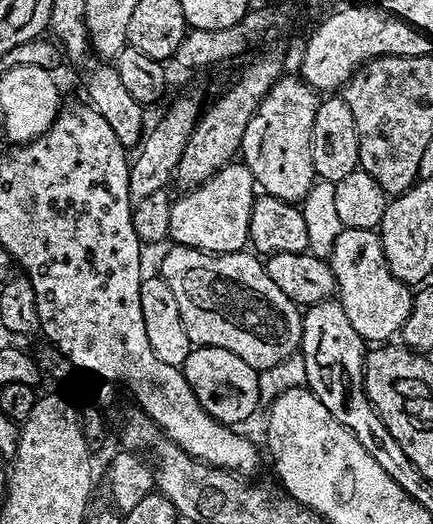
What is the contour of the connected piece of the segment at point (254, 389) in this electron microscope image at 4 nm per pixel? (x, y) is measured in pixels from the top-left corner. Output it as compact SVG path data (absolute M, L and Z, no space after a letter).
M209 345L193 348L191 355L184 360L182 372L200 406L223 425L240 427L243 421L251 419L256 405L261 404L258 370L250 367L250 363L246 363L238 355L234 355L234 351Z

